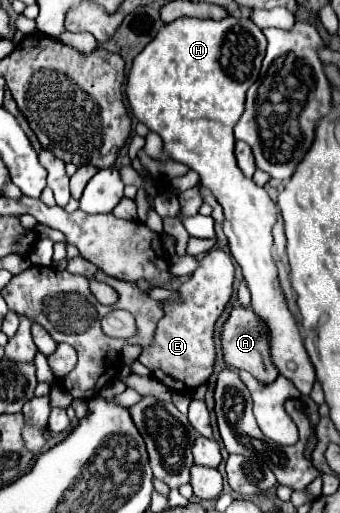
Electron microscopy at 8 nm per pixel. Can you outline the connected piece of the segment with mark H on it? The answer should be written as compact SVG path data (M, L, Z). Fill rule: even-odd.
M225 17L221 21L203 21L203 19L177 19L173 23L167 23L159 29L155 39L133 59L133 67L127 77L127 99L135 113L135 117L145 123L151 131L163 137L163 151L179 163L185 163L189 169L197 171L201 177L201 185L207 187L219 205L225 211L223 231L229 239L229 249L235 261L243 269L243 277L247 281L247 287L251 291L251 307L255 315L267 325L269 329L269 353L271 361L277 367L279 375L287 377L301 395L309 395L311 387L315 383L315 369L309 361L309 355L303 347L297 321L291 315L287 307L285 293L281 291L279 279L277 279L277 265L273 259L273 235L271 229L277 223L279 207L269 197L269 193L255 185L253 179L247 179L237 161L235 161L235 137L233 127L243 115L245 109L245 93L259 77L261 61L265 57L265 35L251 19L237 19L237 17Z

